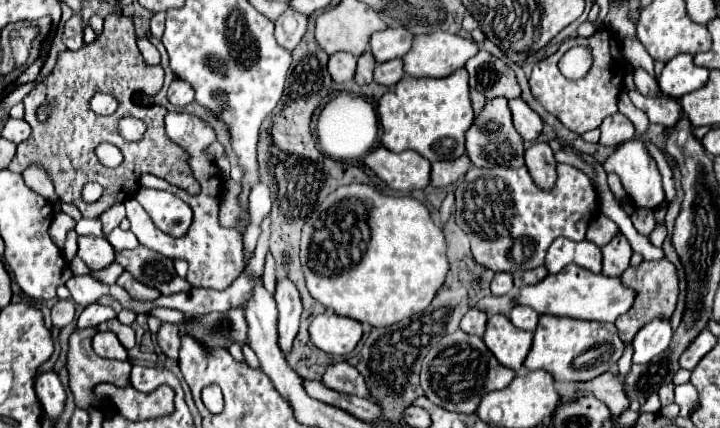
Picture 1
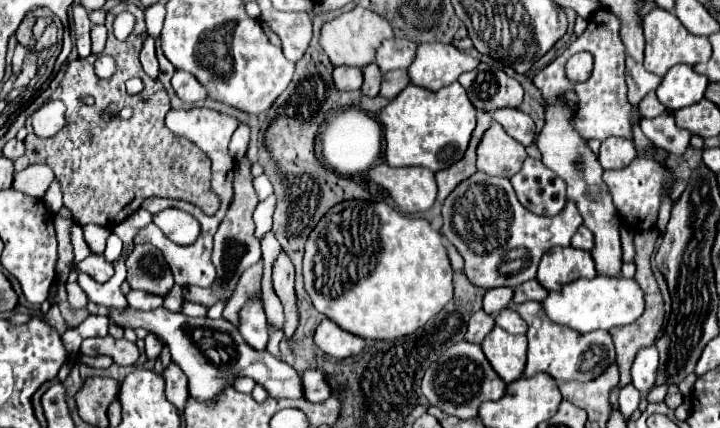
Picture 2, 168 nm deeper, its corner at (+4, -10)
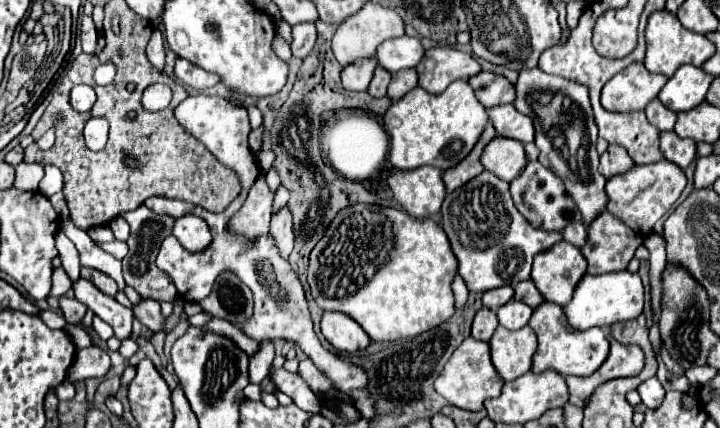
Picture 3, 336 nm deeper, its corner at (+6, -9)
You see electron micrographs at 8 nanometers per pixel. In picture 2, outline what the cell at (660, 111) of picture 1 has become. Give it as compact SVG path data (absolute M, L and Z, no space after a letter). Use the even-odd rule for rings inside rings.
M666 111L654 119L642 117L640 129L656 147L662 147L664 151L674 153L674 155L682 155L692 137L688 129L680 129L674 123L674 115L670 111Z

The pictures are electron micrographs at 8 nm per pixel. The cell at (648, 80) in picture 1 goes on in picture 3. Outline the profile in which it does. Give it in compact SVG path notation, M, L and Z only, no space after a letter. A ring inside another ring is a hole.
M658 98L654 102L650 102L650 106L646 106L646 116L648 122L660 130L672 130L676 124L676 114L672 110L668 110Z

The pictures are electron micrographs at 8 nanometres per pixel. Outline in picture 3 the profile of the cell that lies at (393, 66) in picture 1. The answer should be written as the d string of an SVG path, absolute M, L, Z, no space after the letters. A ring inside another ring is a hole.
M400 70L400 72L392 74L392 82L388 86L388 96L396 102L416 86L418 86L418 72L416 70Z

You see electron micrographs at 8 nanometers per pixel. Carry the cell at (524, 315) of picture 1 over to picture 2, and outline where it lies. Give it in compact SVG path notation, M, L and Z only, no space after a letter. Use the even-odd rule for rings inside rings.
M508 309L500 311L500 315L496 317L496 323L498 323L504 331L508 331L508 333L512 333L512 335L524 335L526 329L528 329L526 321L524 321L520 315L516 315L514 311L508 311Z

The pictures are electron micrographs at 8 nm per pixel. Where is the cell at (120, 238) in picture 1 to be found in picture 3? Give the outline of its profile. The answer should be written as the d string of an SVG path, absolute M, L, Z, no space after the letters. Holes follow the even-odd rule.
M94 226L94 228L86 230L86 232L88 232L90 238L92 238L94 242L98 242L98 244L102 244L102 242L112 242L112 240L114 240L114 234L112 234L110 226Z

